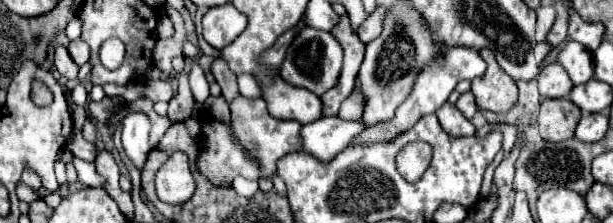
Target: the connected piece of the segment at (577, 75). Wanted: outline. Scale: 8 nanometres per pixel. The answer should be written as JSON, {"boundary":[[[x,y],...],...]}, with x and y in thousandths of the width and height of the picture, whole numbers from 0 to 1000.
{"boundary":[[[925,188],[909,260],[909,287],[928,332],[935,377],[948,377],[967,350],[967,260],[964,233],[941,197],[941,188]]]}

